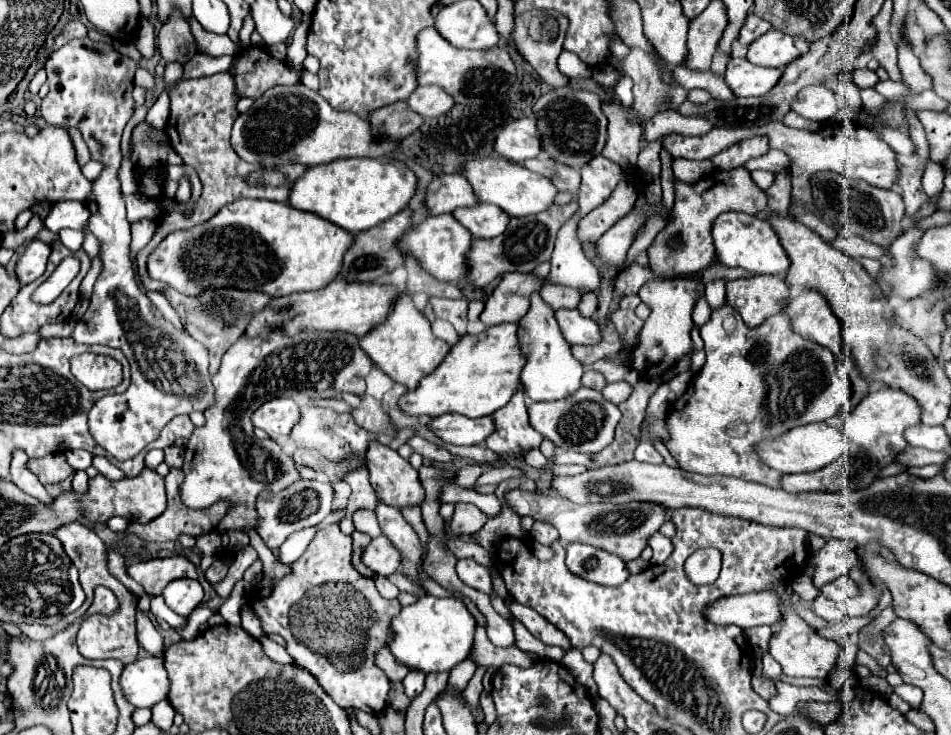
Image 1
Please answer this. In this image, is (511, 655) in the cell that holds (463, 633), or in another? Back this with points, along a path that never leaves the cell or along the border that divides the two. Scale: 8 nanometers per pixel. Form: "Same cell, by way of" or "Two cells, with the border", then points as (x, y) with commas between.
Two cells, with the border (471, 654), (472, 647), (474, 644), (474, 633), (476, 623)

